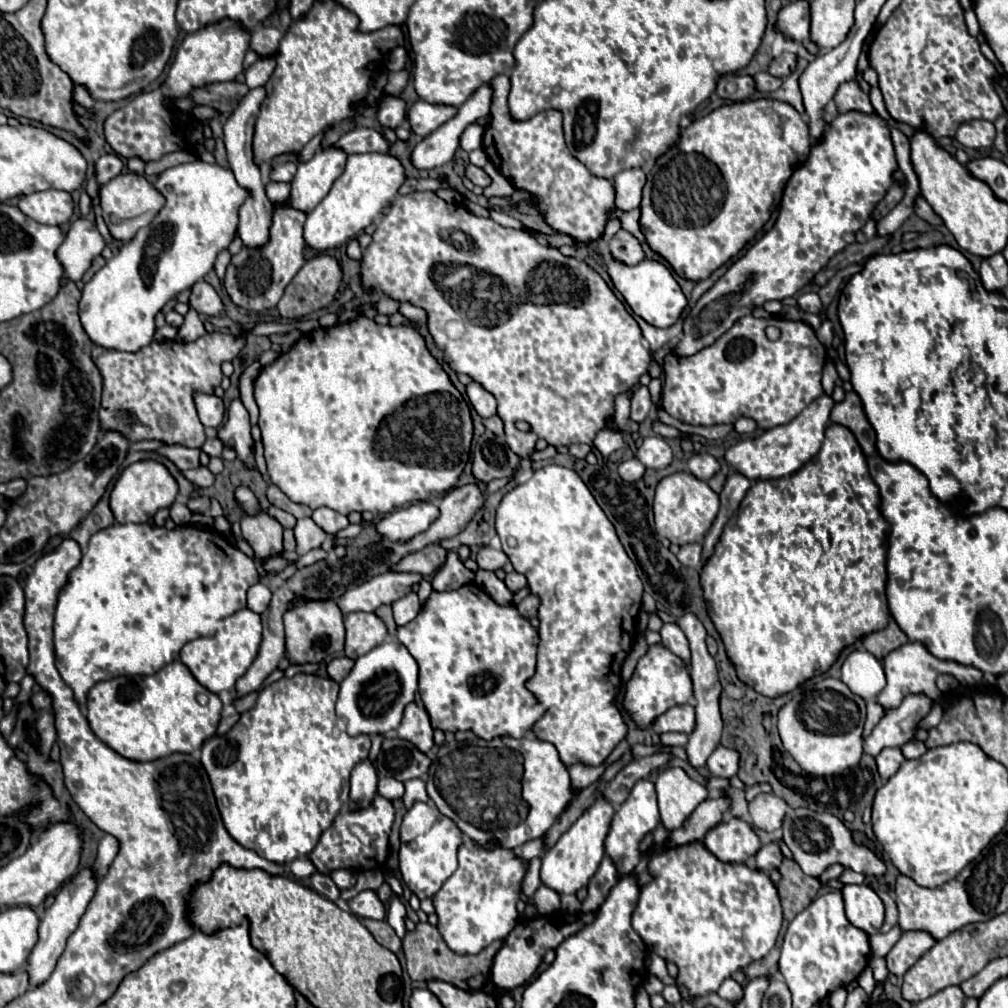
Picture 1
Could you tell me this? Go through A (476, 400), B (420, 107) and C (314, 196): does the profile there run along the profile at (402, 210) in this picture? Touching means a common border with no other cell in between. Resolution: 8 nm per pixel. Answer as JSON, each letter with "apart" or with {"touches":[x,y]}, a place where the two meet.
{"A":{"touches":[490,393]},"B":"apart","C":"apart"}

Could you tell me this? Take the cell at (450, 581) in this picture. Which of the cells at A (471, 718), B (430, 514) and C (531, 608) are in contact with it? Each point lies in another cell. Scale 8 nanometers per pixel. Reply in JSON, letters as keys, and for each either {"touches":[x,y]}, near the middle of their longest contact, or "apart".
{"A":{"touches":[452,589]},"B":"apart","C":"apart"}

